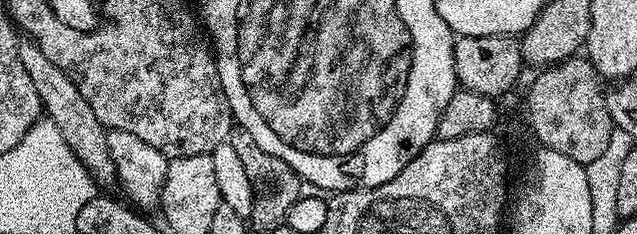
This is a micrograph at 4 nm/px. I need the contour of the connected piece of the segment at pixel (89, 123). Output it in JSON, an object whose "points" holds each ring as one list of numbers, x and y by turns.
{"points":[[23,40,19,43,19,55,21,64,25,64,25,72,29,72,29,80,33,80,33,88,37,88,37,96,43,102,43,114,50,118,53,124,57,124,57,132,65,139,65,144,73,148,73,156,85,164,85,172,95,181,96,187,114,187,117,183,117,168,113,168,113,158,109,156,109,144,107,143,107,130,93,116,93,108,85,101,85,96,77,92,77,84,69,80,69,76,37,44,30,40]]}

